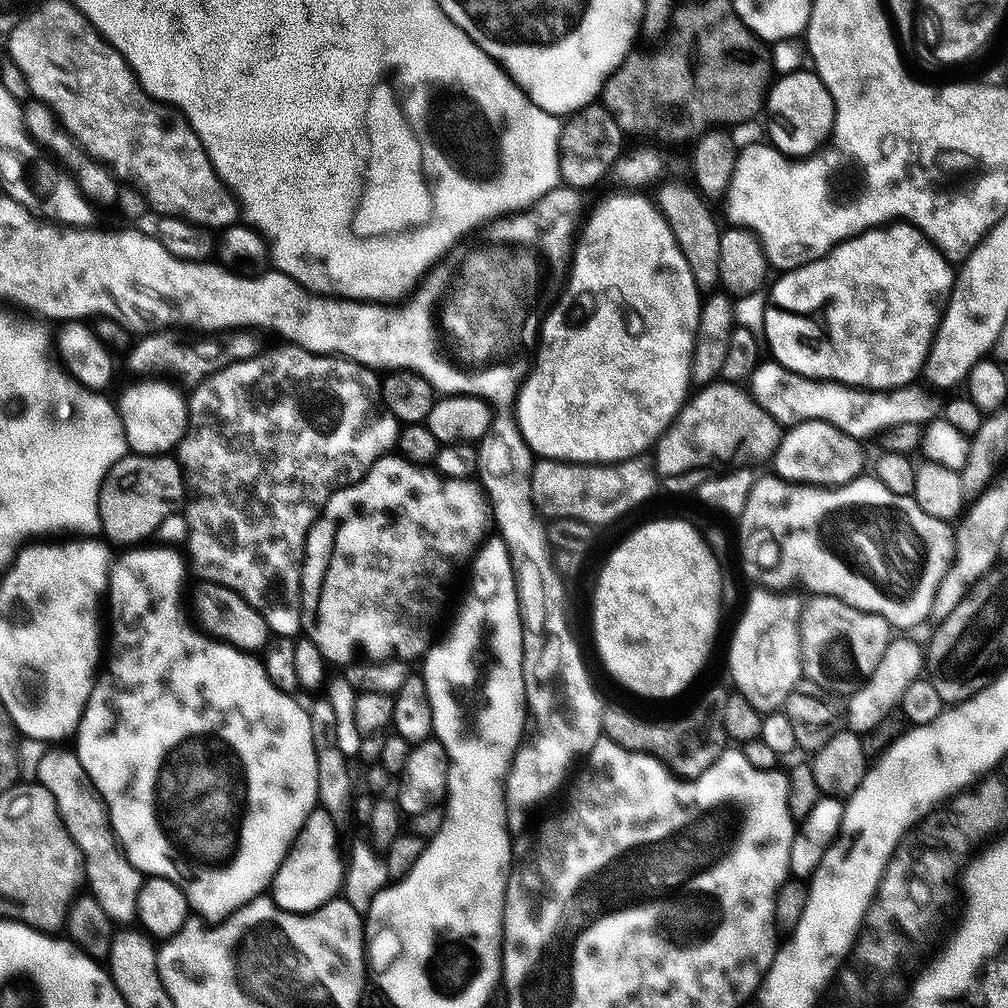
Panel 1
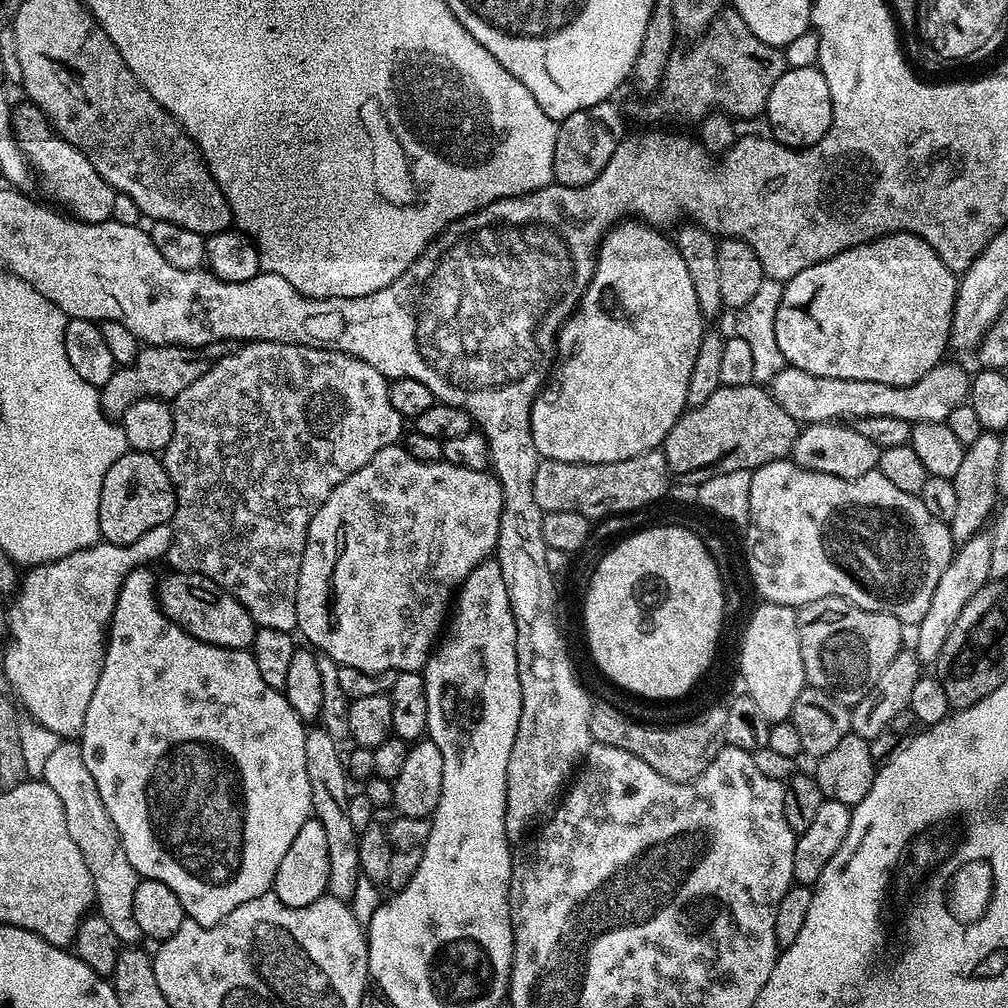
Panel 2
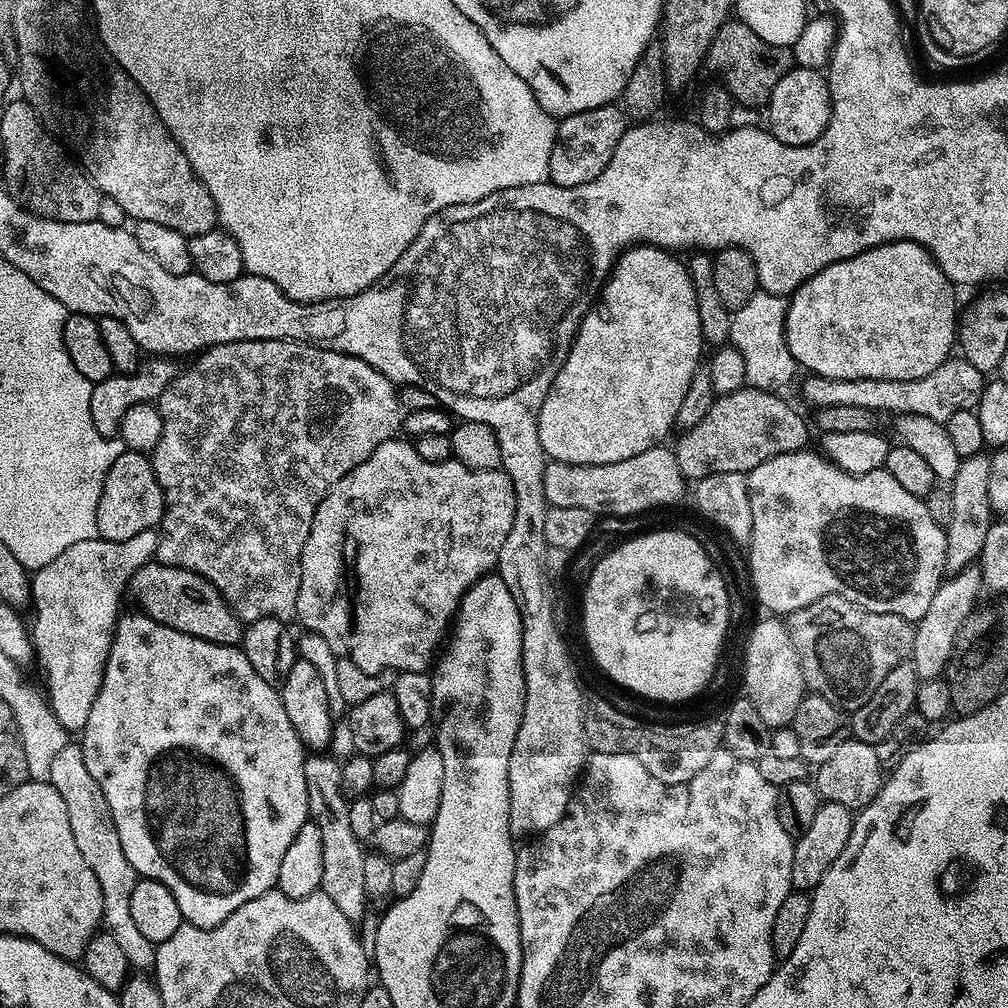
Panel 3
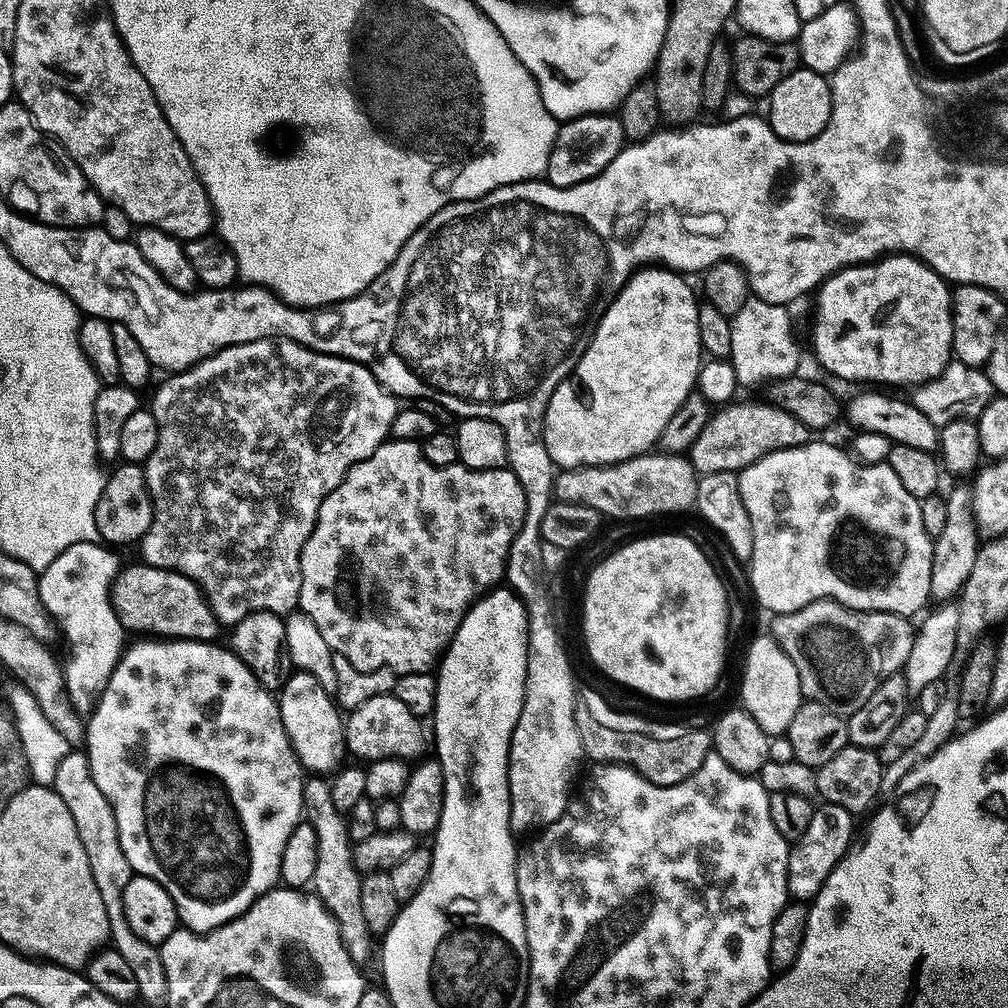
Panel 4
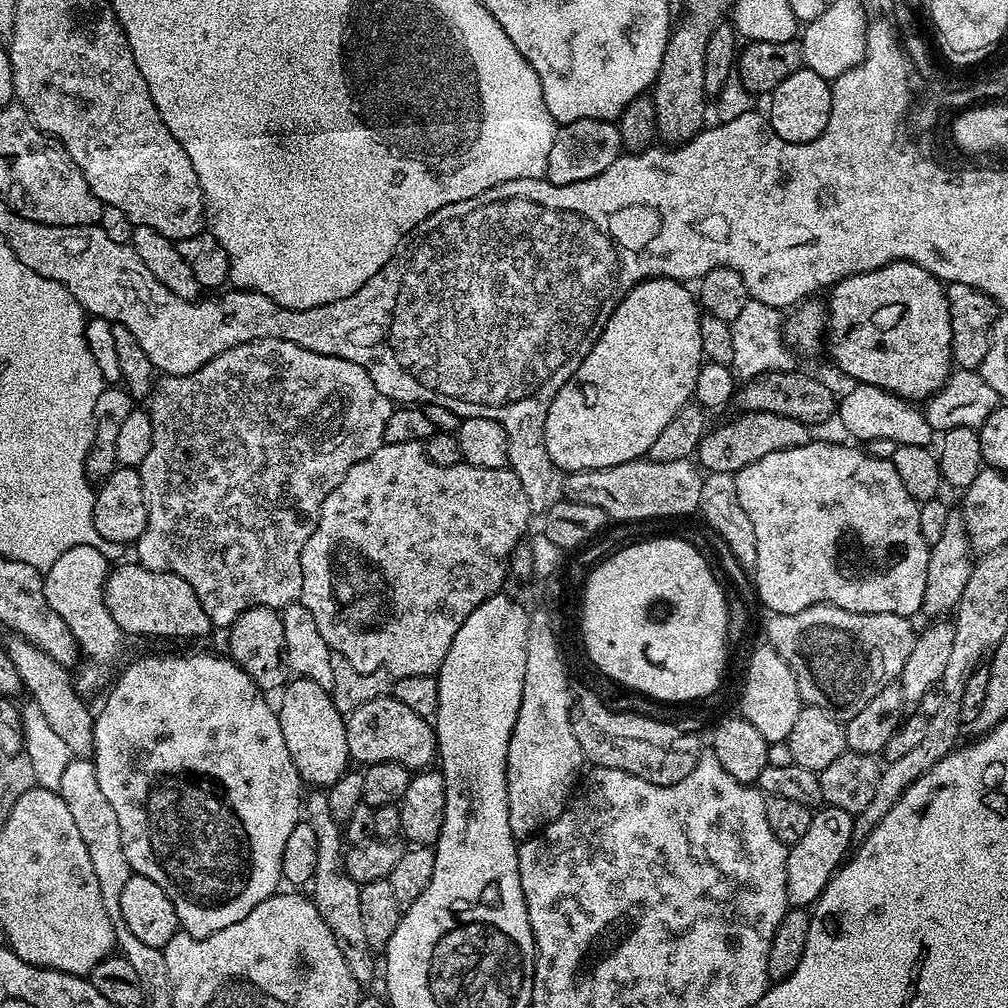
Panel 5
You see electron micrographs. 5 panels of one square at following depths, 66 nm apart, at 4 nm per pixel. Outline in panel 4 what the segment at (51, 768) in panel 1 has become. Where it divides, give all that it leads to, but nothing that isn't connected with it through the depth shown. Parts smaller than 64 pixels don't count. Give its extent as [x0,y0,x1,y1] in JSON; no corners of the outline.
[51,750,168,1005]

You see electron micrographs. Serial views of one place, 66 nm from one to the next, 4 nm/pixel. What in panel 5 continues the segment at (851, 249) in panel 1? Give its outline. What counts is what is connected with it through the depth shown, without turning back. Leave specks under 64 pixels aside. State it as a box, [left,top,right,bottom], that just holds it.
[826,260,954,402]

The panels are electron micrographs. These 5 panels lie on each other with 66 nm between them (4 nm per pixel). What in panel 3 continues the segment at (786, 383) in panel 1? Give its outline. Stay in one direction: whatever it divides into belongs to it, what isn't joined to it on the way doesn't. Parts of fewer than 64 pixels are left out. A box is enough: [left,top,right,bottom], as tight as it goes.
[800,358,986,422]

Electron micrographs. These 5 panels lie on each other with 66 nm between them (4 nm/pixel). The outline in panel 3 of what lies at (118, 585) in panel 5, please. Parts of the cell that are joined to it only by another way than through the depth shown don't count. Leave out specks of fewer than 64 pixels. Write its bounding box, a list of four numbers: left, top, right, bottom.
[130,562,245,644]

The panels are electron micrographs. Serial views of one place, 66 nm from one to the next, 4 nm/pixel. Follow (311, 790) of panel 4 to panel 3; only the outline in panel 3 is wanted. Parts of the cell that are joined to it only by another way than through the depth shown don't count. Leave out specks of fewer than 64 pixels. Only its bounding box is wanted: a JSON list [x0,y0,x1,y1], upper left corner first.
[304,754,370,922]

